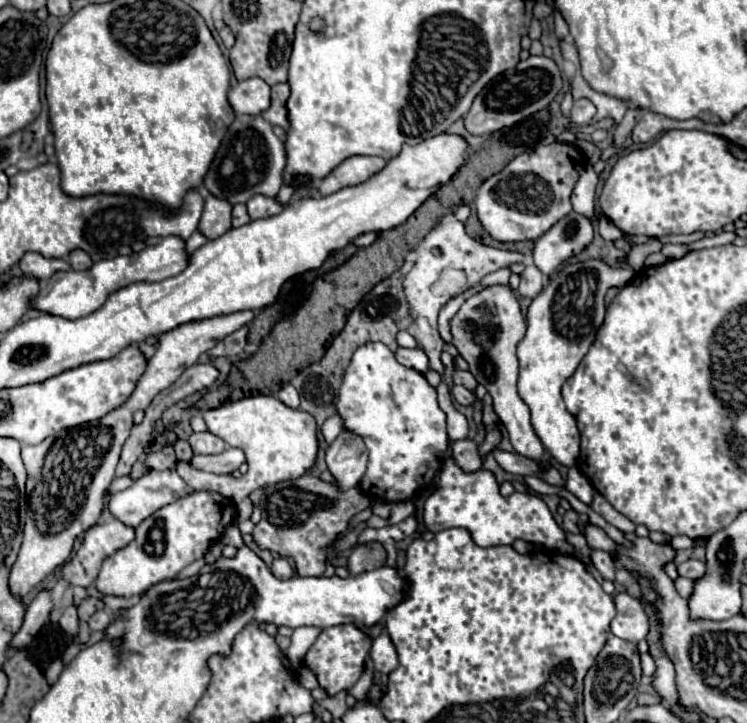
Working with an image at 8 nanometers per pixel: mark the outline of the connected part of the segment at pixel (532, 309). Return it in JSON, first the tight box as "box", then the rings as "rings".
{"box":[518,258,634,466],"rings":[[[602,258],[566,264],[556,278],[532,300],[526,312],[526,336],[518,344],[520,376],[518,394],[528,404],[532,426],[550,456],[564,464],[574,466],[580,452],[580,434],[574,416],[566,410],[560,388],[568,376],[574,374],[580,360],[586,356],[604,322],[604,298],[610,288],[622,288],[634,276],[632,268],[612,268]]]}

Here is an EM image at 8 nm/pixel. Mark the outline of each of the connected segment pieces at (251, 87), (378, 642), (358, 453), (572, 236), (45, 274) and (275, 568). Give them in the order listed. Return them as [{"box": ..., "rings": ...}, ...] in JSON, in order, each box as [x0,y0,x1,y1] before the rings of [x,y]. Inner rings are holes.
[{"box":[228,78,270,116],"rings":[[[262,78],[242,80],[230,88],[228,102],[236,114],[256,116],[270,106],[270,86]]]},{"box":[370,634,398,674],"rings":[[[382,634],[382,636],[378,636],[374,640],[370,658],[374,662],[374,668],[378,672],[382,672],[382,674],[390,674],[390,672],[394,672],[398,668],[398,654],[394,650],[392,640],[386,634]]]},{"box":[326,430,366,490],"rings":[[[342,430],[326,450],[326,464],[342,490],[358,486],[366,472],[366,444],[358,434]]]},{"box":[534,212,592,274],"rings":[[[570,212],[558,220],[550,232],[534,242],[534,264],[552,274],[566,258],[582,252],[592,242],[592,224],[586,216]]]},{"box":[18,252,70,280],"rings":[[[26,252],[20,262],[18,262],[20,270],[28,276],[34,276],[38,280],[46,280],[52,274],[60,272],[60,270],[70,270],[70,262],[62,260],[62,258],[44,258],[38,252]]]},{"box":[272,558,294,580],"rings":[[[276,558],[274,564],[272,564],[272,574],[274,574],[276,578],[284,578],[284,580],[288,580],[288,578],[294,576],[294,570],[292,570],[292,566],[288,564],[286,558]]]}]

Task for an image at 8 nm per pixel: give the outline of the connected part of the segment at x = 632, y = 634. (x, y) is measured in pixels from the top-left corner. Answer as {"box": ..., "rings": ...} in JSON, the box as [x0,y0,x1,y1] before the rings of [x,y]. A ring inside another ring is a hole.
{"box":[612,592,648,642],"rings":[[[628,592],[614,594],[616,604],[616,618],[612,620],[612,634],[628,640],[640,642],[648,634],[648,616],[642,602]]]}

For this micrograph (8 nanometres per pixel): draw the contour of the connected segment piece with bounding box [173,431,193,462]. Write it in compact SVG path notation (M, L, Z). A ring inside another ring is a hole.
M173 431L177 435L177 441L174 444L175 454L177 460L188 462L193 456L193 451L188 443L188 439L180 439L180 435Z

